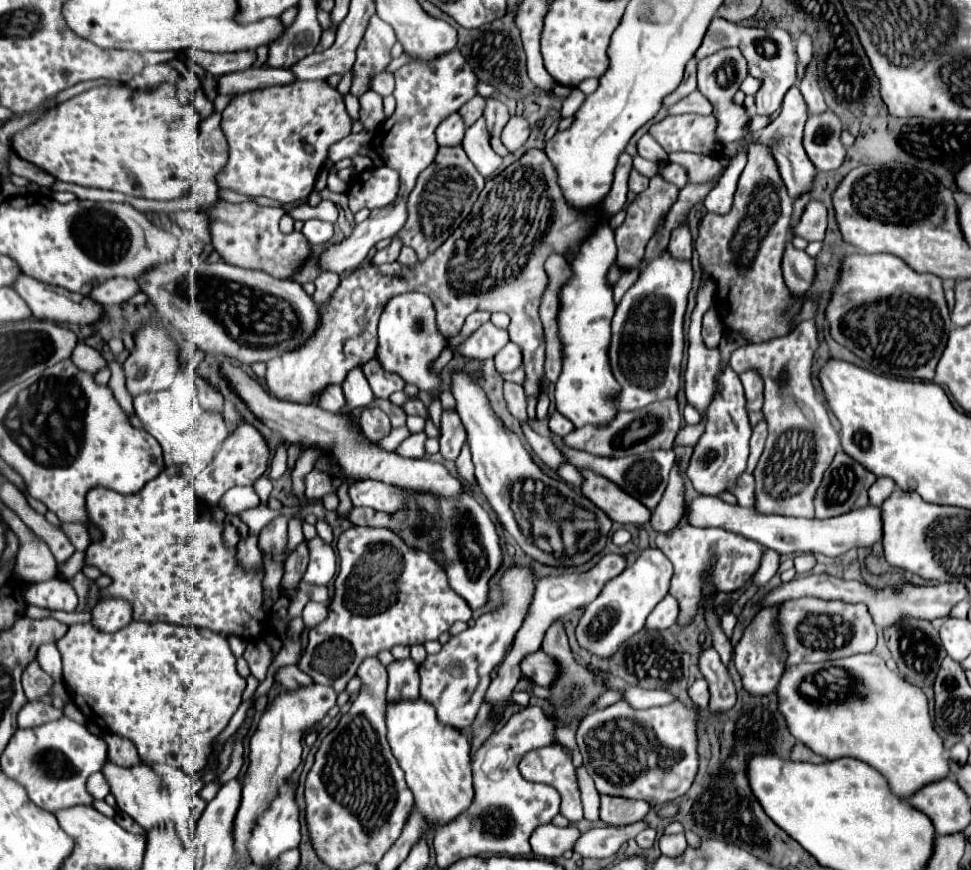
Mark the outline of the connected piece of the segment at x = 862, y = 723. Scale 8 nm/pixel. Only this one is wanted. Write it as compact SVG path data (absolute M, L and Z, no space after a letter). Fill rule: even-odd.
M855 654L841 660L829 660L821 664L797 664L793 668L787 668L783 672L783 678L777 688L779 696L779 708L785 716L789 730L799 742L805 742L813 752L827 760L839 760L839 758L857 758L869 766L873 766L877 772L881 772L889 786L897 792L899 798L909 800L917 790L925 788L931 782L943 780L949 776L949 758L945 754L945 746L941 736L933 728L933 720L929 716L929 704L923 690L905 678L901 678L897 672L891 672L885 662L875 654ZM831 668L843 668L847 670L855 680L859 680L857 696L841 694L841 690L833 690L833 682L827 682L827 670Z

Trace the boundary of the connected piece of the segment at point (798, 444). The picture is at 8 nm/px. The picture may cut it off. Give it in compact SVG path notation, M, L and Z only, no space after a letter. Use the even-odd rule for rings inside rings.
M805 320L791 334L773 338L759 344L749 344L733 352L731 368L741 374L745 370L757 370L765 382L763 414L769 424L769 436L755 476L755 510L759 514L779 516L803 516L813 518L813 492L821 482L825 468L829 468L833 456L841 446L841 436L829 420L825 404L817 398L811 382L811 366L815 350L819 348L817 322ZM787 370L787 382L779 380L779 374ZM767 476L771 482L767 484Z

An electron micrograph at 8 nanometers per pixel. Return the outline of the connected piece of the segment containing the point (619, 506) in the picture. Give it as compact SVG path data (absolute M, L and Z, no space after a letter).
M583 470L583 494L593 500L613 522L619 524L631 524L637 528L643 528L649 518L651 510L645 508L637 498L623 492L617 484L611 480L605 480L603 476L597 476L589 470Z

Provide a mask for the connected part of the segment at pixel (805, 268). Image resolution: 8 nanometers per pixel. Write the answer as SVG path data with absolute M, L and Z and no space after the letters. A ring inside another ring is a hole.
M787 242L783 256L783 278L793 298L805 298L815 280L815 258L803 250L795 250Z

